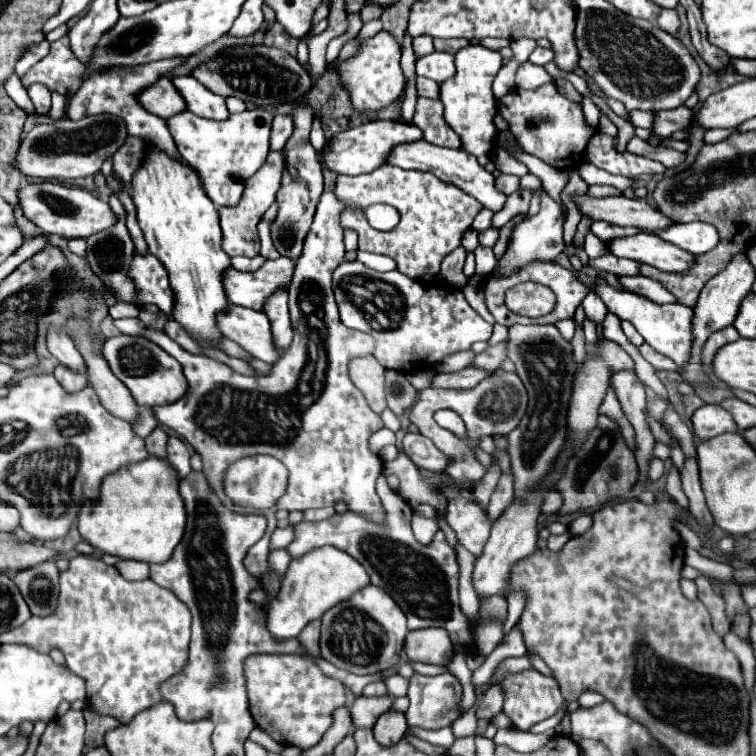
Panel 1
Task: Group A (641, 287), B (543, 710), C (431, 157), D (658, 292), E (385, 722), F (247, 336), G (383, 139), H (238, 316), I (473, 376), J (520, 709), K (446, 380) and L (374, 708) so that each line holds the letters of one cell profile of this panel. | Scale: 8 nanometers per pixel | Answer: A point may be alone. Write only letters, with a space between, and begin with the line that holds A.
A D
B J
C
E
F H
G
I K
L

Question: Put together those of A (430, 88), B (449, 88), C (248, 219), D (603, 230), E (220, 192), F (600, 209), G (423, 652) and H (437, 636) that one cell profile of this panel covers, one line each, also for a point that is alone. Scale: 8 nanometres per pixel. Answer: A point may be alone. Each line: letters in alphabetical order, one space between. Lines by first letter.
A
B
C
D
E
F
G H

